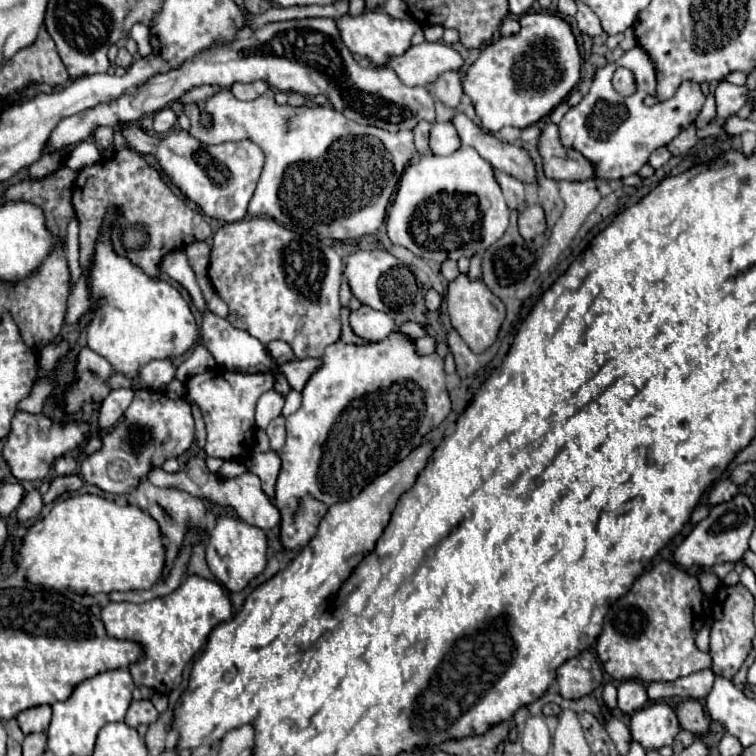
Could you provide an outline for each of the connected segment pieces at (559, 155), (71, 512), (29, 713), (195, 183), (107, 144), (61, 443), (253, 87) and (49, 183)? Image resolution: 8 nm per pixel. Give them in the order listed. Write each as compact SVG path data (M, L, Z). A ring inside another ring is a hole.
M547 122L539 140L539 154L543 158L545 176L555 180L589 180L595 178L593 164L577 150L565 148L559 140L559 126Z
M83 494L75 498L61 500L53 506L47 518L29 528L21 552L17 554L17 564L27 570L27 580L55 590L73 590L77 594L99 594L99 592L127 592L127 590L147 590L161 580L165 568L165 546L161 540L161 530L157 520L135 506L119 506L113 500Z
M33 706L17 714L17 722L23 730L23 734L33 734L33 732L45 732L49 728L51 720L51 706Z
M139 126L123 128L123 136L137 152L155 156L167 178L191 202L195 202L203 210L203 214L221 222L237 222L247 216L247 204L253 196L263 168L263 152L251 140L203 146L203 142L195 140L185 130L171 132L165 138L153 138Z
M101 126L101 128L95 130L93 136L97 138L99 148L103 148L101 154L103 154L103 156L111 156L111 154L113 154L113 150L111 150L111 144L113 144L113 128L109 128L109 126Z
M17 412L11 424L11 434L5 438L3 446L3 458L11 466L11 472L17 480L41 480L47 476L51 464L55 458L63 456L65 452L71 452L83 444L89 436L89 424L57 424L43 414L29 414L29 412Z
M251 82L251 84L233 84L231 92L239 100L255 100L259 98L269 86L265 82Z
M63 166L43 180L29 178L29 180L23 180L23 182L7 188L1 202L25 200L25 202L41 206L43 210L47 210L47 214L51 214L59 220L59 230L63 234L67 228L67 222L75 216L73 206L71 206L71 186L73 186L75 178L77 178L77 172Z

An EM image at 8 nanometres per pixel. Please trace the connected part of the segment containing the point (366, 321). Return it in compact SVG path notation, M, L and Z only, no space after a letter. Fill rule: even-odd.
M361 306L357 312L351 312L351 326L359 338L369 342L383 340L395 330L395 322L391 320L391 316L367 306Z

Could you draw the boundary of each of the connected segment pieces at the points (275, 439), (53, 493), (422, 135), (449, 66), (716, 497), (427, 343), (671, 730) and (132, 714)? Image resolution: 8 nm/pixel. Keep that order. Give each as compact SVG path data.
M277 416L275 420L271 420L271 424L267 426L267 436L271 440L271 450L279 452L285 444L285 418Z
M71 474L71 476L59 476L59 478L55 478L55 480L51 482L47 494L43 496L43 502L49 504L49 502L53 502L55 498L59 498L59 494L75 492L75 490L79 490L81 486L83 486L83 480L81 480L79 476L75 476L75 474Z
M419 122L417 128L413 130L415 132L415 146L417 146L419 154L431 154L431 150L429 150L429 130L431 130L429 122Z
M423 42L411 46L403 56L391 58L389 66L407 86L429 86L443 72L459 72L463 68L463 58L449 44Z
M727 478L727 480L721 480L721 482L717 482L717 484L713 486L713 490L709 492L707 504L709 504L709 506L715 506L715 504L721 504L721 502L727 502L727 500L731 500L737 492L739 492L737 486L735 486L729 478Z
M425 336L425 338L419 338L415 342L415 346L417 346L419 354L433 354L435 346L437 346L437 340L433 336Z
M651 704L631 716L629 730L633 742L639 742L645 750L659 750L661 746L673 744L673 738L679 732L679 722L673 706Z
M137 700L137 702L131 702L127 716L125 716L125 722L131 728L137 728L139 724L155 722L157 718L159 718L159 712L155 710L155 706L149 700Z

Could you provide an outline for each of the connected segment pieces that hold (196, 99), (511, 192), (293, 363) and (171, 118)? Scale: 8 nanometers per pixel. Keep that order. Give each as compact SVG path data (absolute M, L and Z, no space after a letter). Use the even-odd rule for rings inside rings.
M201 86L201 88L193 88L191 92L187 92L187 94L181 98L181 102L183 102L183 104L197 104L199 108L203 108L205 100L207 100L207 98L211 98L215 92L217 92L217 88L215 88L215 86Z
M495 170L495 176L497 176L497 182L499 182L499 186L501 186L503 194L505 194L507 206L511 210L519 210L525 204L525 188L523 188L523 184L517 178L513 178L509 174L503 174L499 170Z
M303 358L303 360L289 360L281 364L281 374L287 378L289 386L297 392L301 392L309 380L309 376L321 366L321 362L317 358Z
M163 108L161 112L157 112L155 116L155 132L159 132L159 134L163 134L163 132L169 132L171 128L173 128L173 124L175 124L175 120L177 120L177 116L175 116L175 112L171 110L171 108Z

